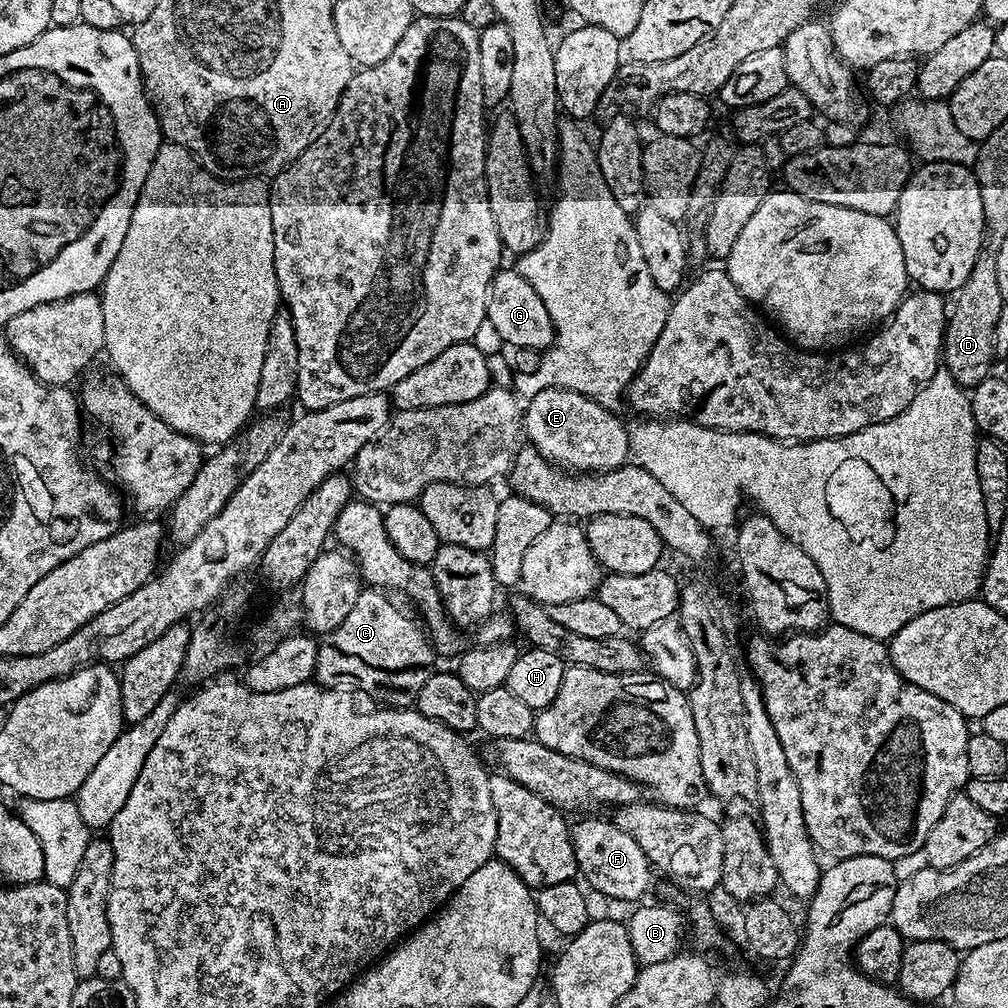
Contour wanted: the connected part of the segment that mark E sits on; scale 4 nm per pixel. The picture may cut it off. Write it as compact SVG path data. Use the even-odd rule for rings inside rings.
M565 388L532 392L530 398L532 401L522 412L522 432L527 443L546 459L588 474L609 472L629 459L628 428L615 411L603 408L590 396Z

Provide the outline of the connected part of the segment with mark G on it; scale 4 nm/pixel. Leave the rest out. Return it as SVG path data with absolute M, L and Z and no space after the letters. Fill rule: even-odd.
M512 266L501 267L490 282L486 302L486 324L489 329L492 327L496 331L498 339L512 344L513 349L529 348L543 353L552 347L556 338L552 319L542 298L538 298L538 290L534 290L534 286L530 286L530 282L526 282L526 278L522 278Z

